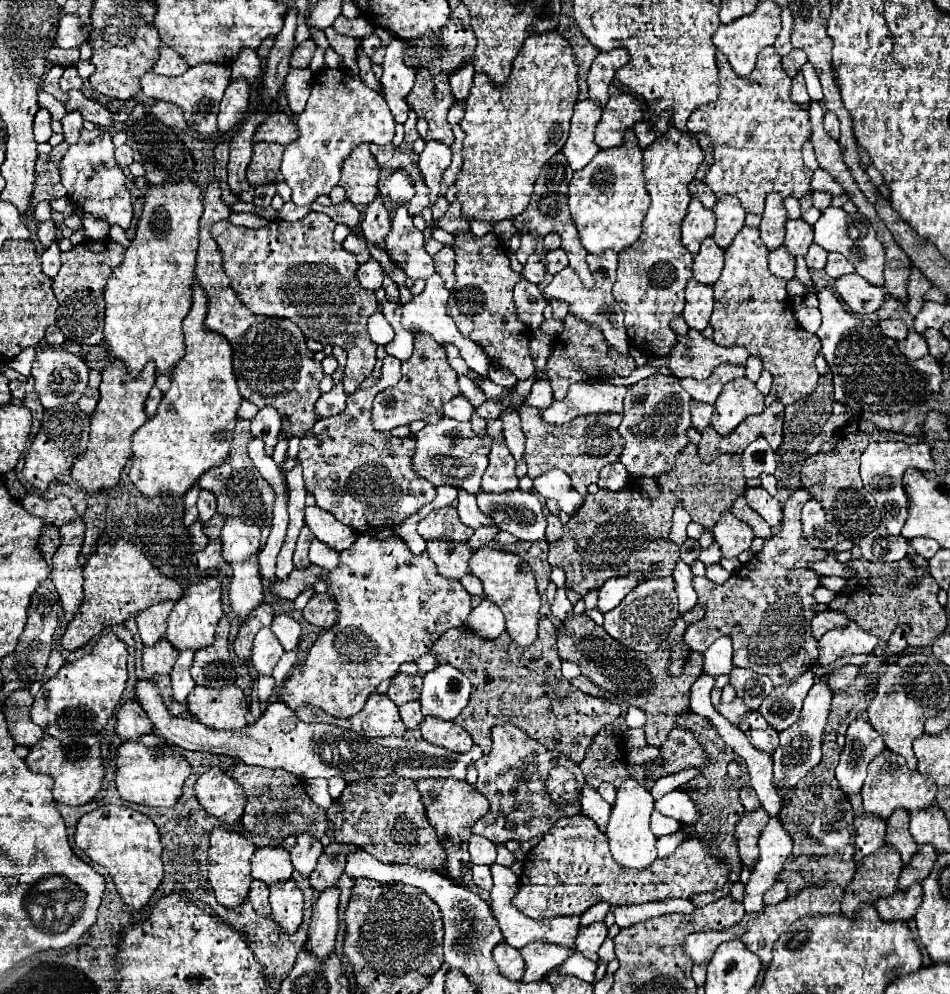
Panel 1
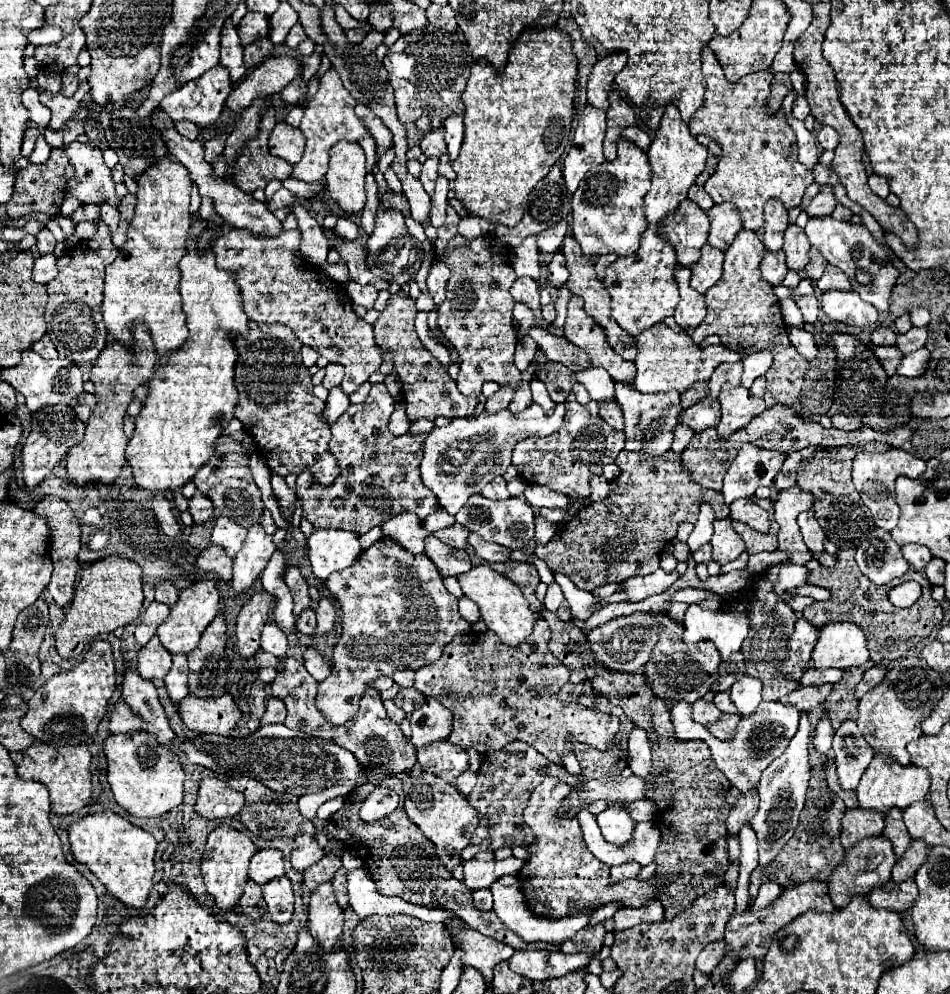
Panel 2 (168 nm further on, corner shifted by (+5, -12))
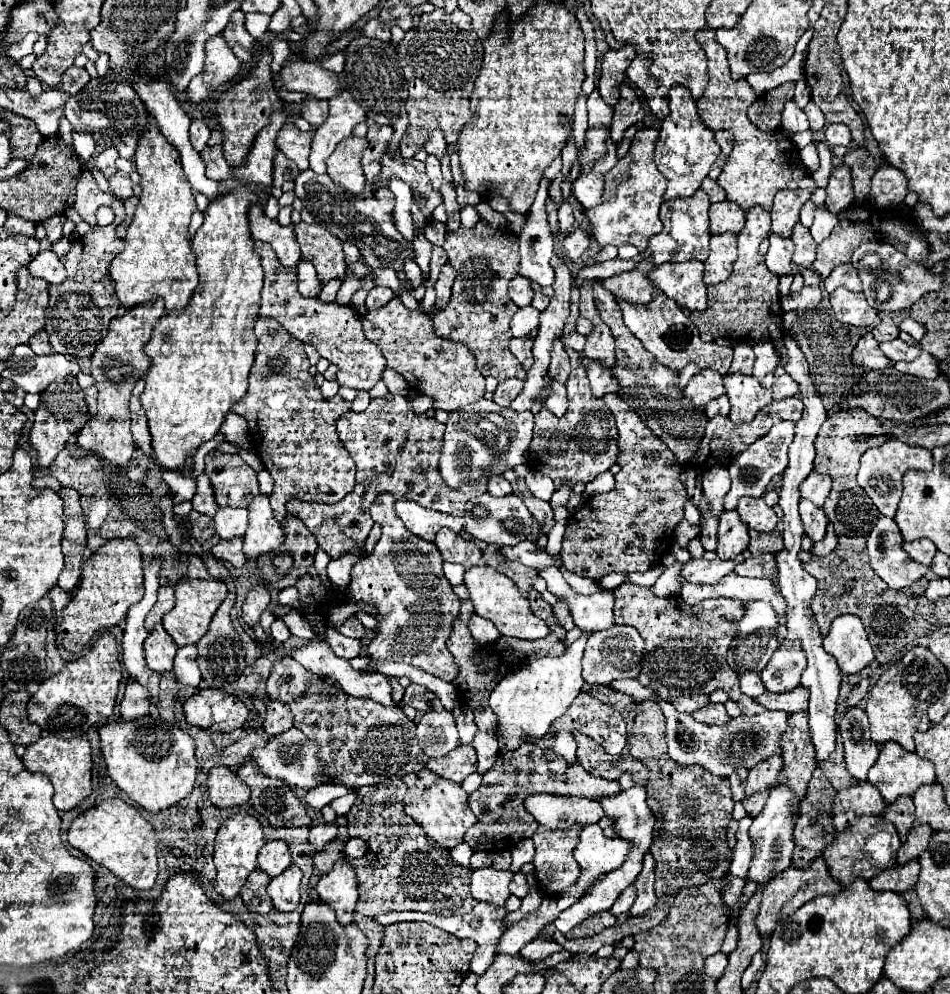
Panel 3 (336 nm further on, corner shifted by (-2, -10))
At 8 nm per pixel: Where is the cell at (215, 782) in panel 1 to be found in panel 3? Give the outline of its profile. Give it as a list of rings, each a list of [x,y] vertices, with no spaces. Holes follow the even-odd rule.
[[[211,767],[207,787],[211,803],[219,809],[239,807],[249,801],[249,787],[243,781],[239,781],[239,777],[229,767]]]

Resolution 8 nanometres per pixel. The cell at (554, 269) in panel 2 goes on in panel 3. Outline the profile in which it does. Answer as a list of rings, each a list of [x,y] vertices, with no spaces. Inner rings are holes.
[[[583,227],[573,229],[573,231],[565,237],[565,241],[563,241],[565,255],[567,255],[571,261],[579,259],[579,257],[587,251],[587,247],[589,247],[589,239],[591,239],[591,235],[589,235],[587,229],[583,229]]]

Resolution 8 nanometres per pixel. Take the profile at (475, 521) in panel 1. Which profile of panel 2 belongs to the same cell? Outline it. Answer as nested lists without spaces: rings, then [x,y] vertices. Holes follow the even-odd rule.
[[[470,533],[468,535],[468,543],[474,547],[474,551],[476,551],[476,555],[478,557],[482,557],[484,561],[508,561],[508,553],[510,553],[510,549],[508,547],[500,547],[498,543],[490,543],[490,541],[486,541],[486,539],[482,539],[480,535],[476,535],[476,533]]]

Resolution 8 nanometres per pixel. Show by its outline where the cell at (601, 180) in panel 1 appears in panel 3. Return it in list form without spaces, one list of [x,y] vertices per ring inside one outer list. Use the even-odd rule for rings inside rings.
[[[643,127],[635,133],[629,153],[617,161],[617,165],[605,177],[603,205],[585,211],[591,223],[591,237],[599,245],[623,245],[631,243],[639,251],[645,251],[649,239],[663,229],[659,219],[659,205],[663,203],[663,193],[667,187],[667,179],[661,175],[657,165],[653,163],[653,151],[659,131],[651,127]]]

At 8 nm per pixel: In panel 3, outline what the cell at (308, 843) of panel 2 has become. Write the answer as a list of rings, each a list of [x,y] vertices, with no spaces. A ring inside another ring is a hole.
[[[319,823],[309,831],[309,843],[319,851],[337,835],[337,823]]]

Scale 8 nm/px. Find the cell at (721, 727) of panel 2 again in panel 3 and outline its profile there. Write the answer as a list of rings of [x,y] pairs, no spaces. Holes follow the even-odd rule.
[[[709,703],[707,707],[693,711],[693,717],[707,725],[725,725],[731,719],[729,713],[725,711],[725,705],[717,705],[717,703]]]

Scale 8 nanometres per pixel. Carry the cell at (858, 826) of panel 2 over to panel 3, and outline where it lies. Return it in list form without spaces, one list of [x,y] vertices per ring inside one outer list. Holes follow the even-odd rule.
[[[857,781],[855,785],[837,791],[833,799],[833,825],[835,829],[845,829],[853,819],[861,815],[881,815],[885,801],[881,793],[869,781]]]

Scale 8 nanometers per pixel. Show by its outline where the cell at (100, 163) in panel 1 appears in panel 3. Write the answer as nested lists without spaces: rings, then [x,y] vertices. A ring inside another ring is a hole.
[[[111,147],[111,149],[105,149],[103,153],[99,153],[97,157],[91,157],[89,161],[95,163],[107,177],[111,177],[111,175],[115,175],[115,171],[117,171],[117,167],[115,167],[115,159],[117,159],[117,157],[119,157],[117,149]]]

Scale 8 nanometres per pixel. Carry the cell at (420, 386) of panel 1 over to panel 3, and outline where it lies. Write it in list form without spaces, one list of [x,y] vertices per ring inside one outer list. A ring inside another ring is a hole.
[[[399,297],[383,305],[383,309],[367,311],[361,323],[367,339],[381,347],[387,365],[405,377],[411,391],[433,397],[435,409],[451,413],[485,395],[485,377],[475,367],[473,353],[465,345],[435,337],[431,333],[431,319],[419,311],[405,309]]]

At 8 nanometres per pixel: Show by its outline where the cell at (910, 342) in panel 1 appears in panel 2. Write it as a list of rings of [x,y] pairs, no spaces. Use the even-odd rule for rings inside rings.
[[[872,345],[872,349],[874,349],[876,357],[880,359],[880,363],[884,363],[884,369],[888,371],[888,375],[896,375],[896,367],[900,365],[900,361],[904,357],[902,351],[896,345],[892,345],[892,347],[874,347]]]

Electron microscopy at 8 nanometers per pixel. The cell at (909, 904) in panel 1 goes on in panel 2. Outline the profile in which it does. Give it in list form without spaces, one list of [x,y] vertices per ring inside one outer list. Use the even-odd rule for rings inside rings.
[[[908,879],[900,885],[886,885],[872,891],[872,895],[868,895],[868,901],[874,909],[888,909],[894,913],[904,913],[912,907],[916,897],[918,897],[918,887],[914,879]]]

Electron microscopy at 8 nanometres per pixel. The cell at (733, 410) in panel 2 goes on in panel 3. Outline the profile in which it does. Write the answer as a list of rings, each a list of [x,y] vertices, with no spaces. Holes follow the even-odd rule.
[[[727,373],[723,377],[723,385],[731,401],[729,419],[733,423],[751,421],[761,407],[773,401],[771,389],[763,389],[755,377],[747,377],[743,373]]]

